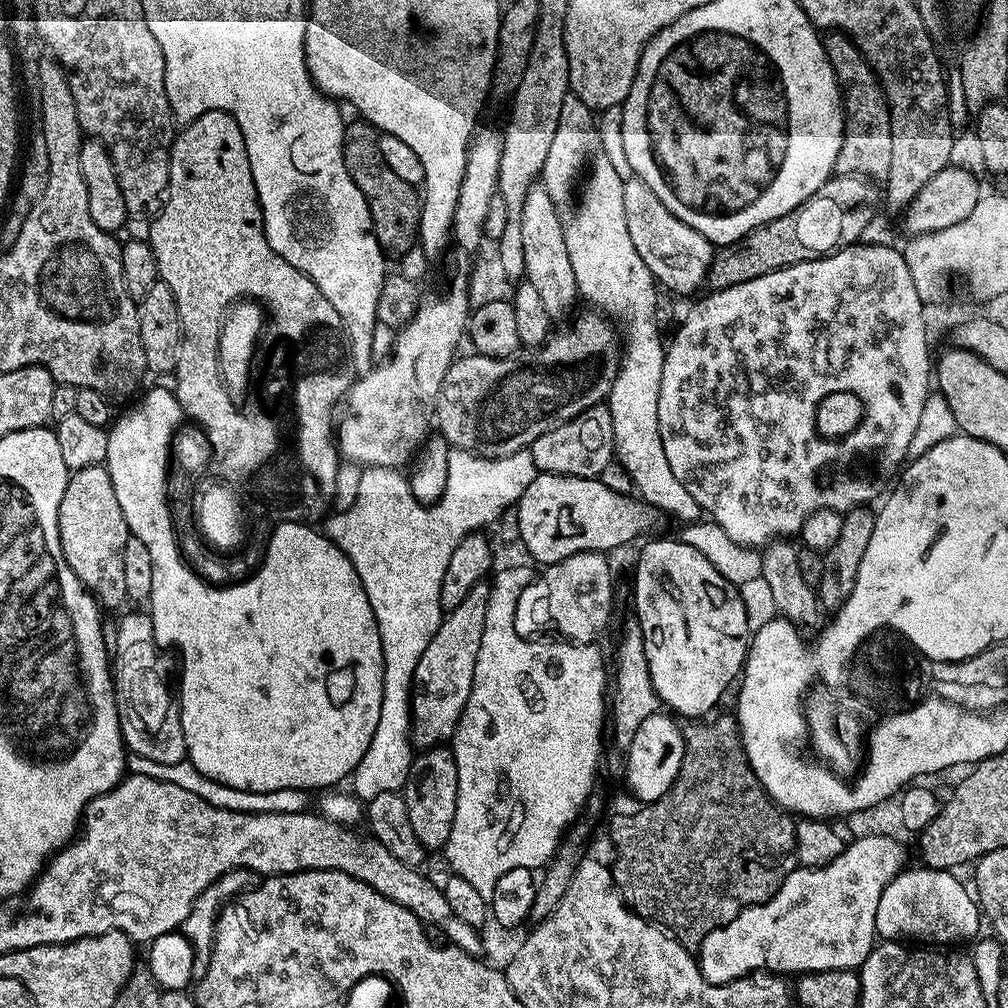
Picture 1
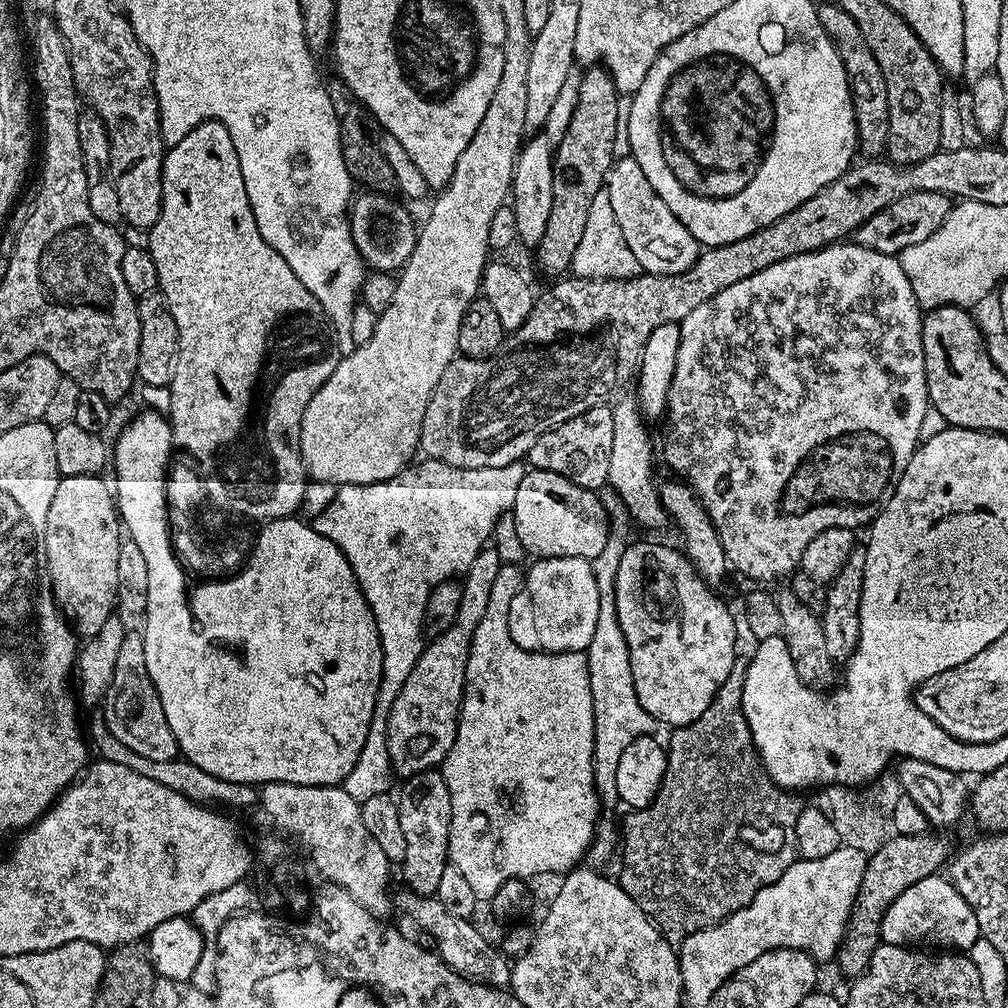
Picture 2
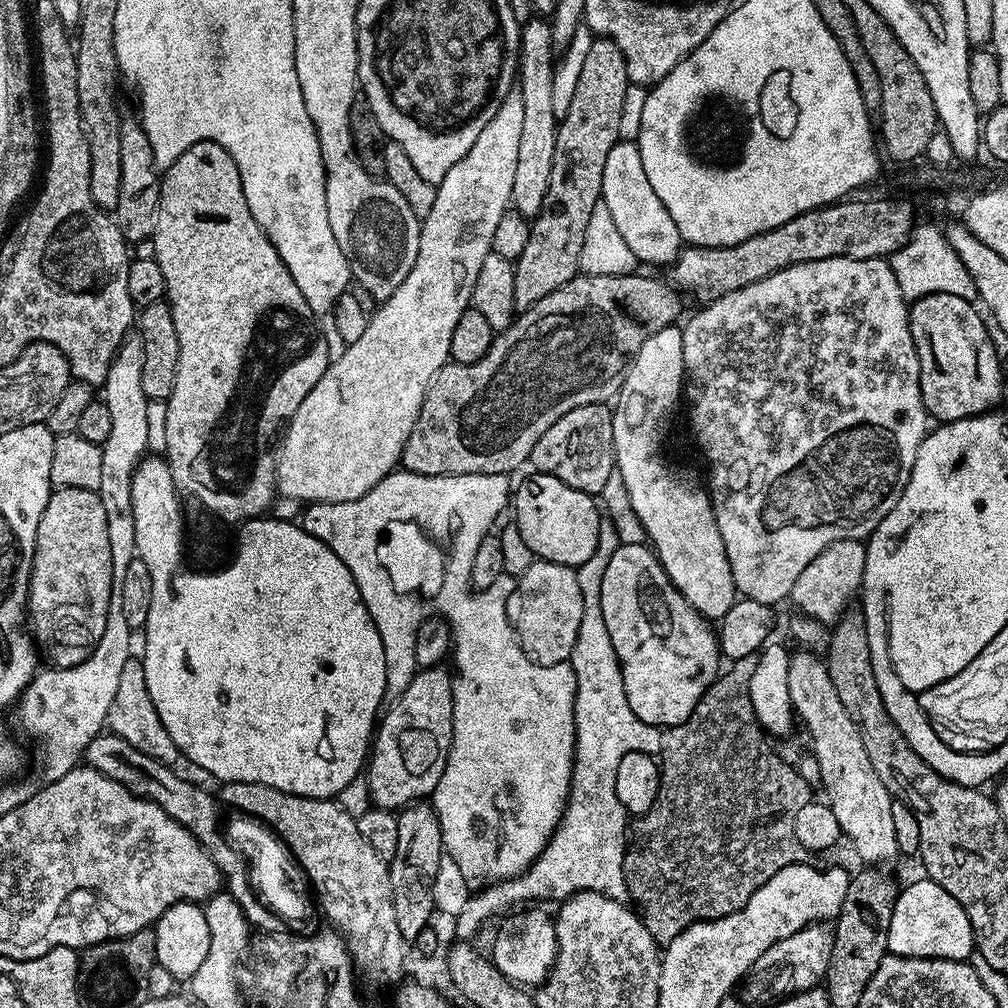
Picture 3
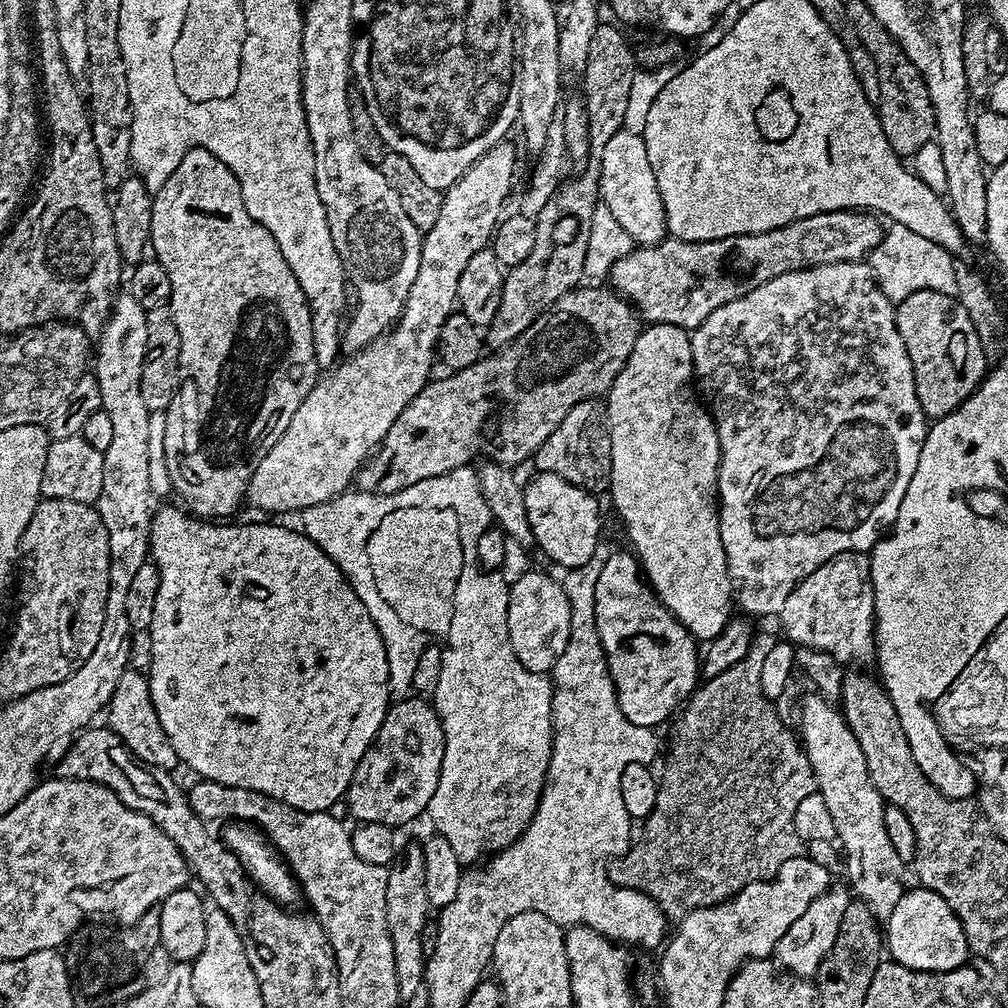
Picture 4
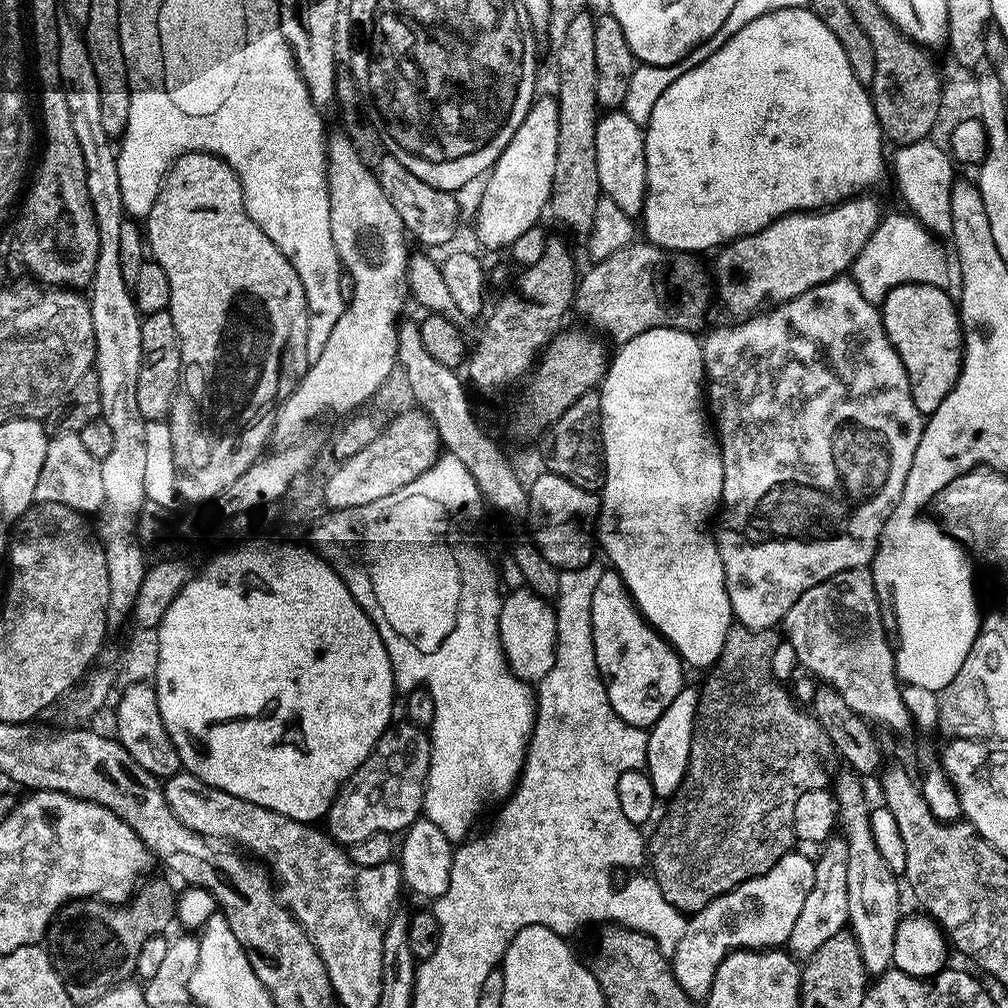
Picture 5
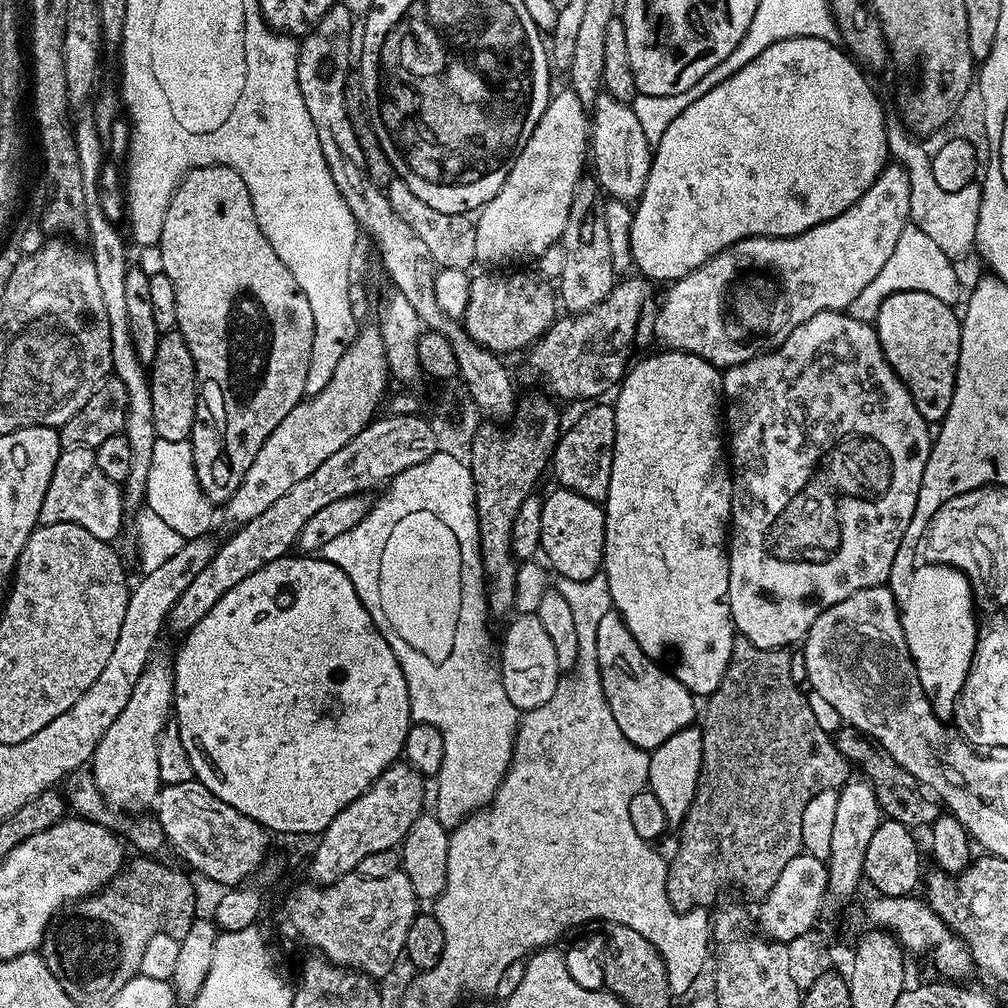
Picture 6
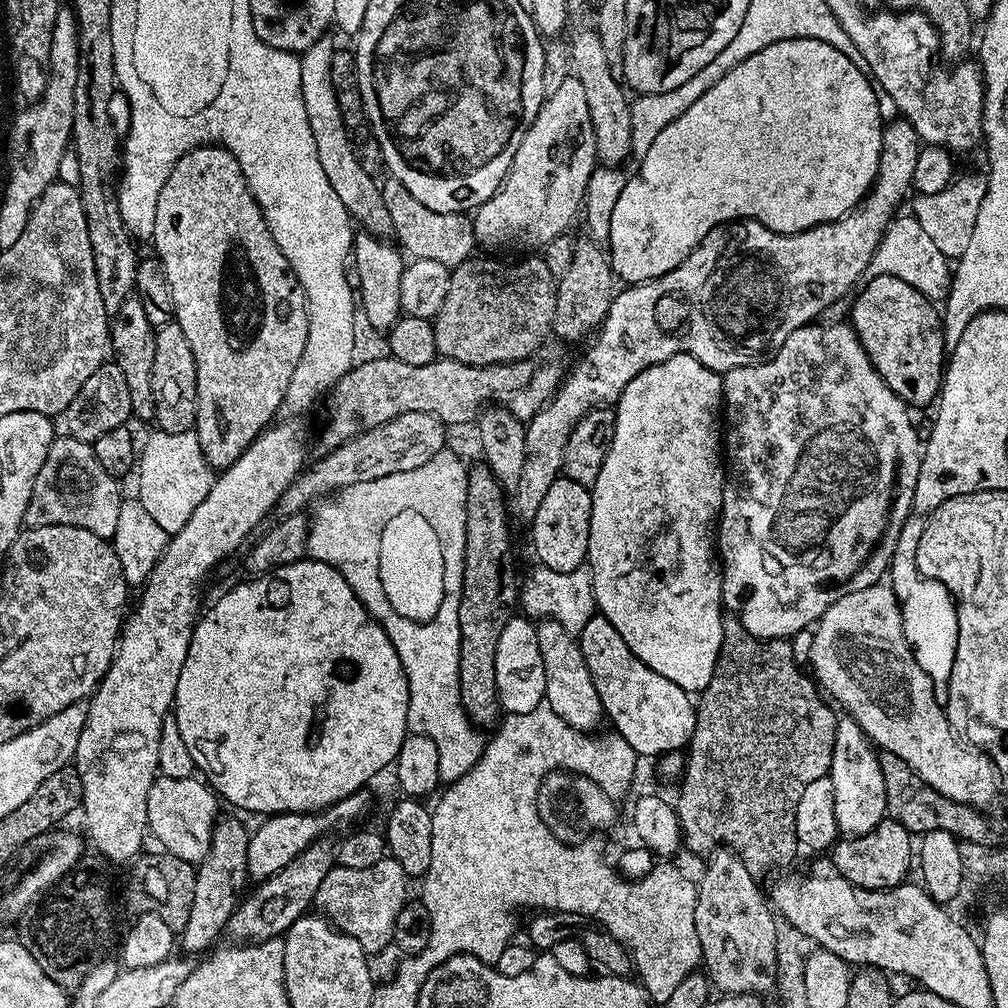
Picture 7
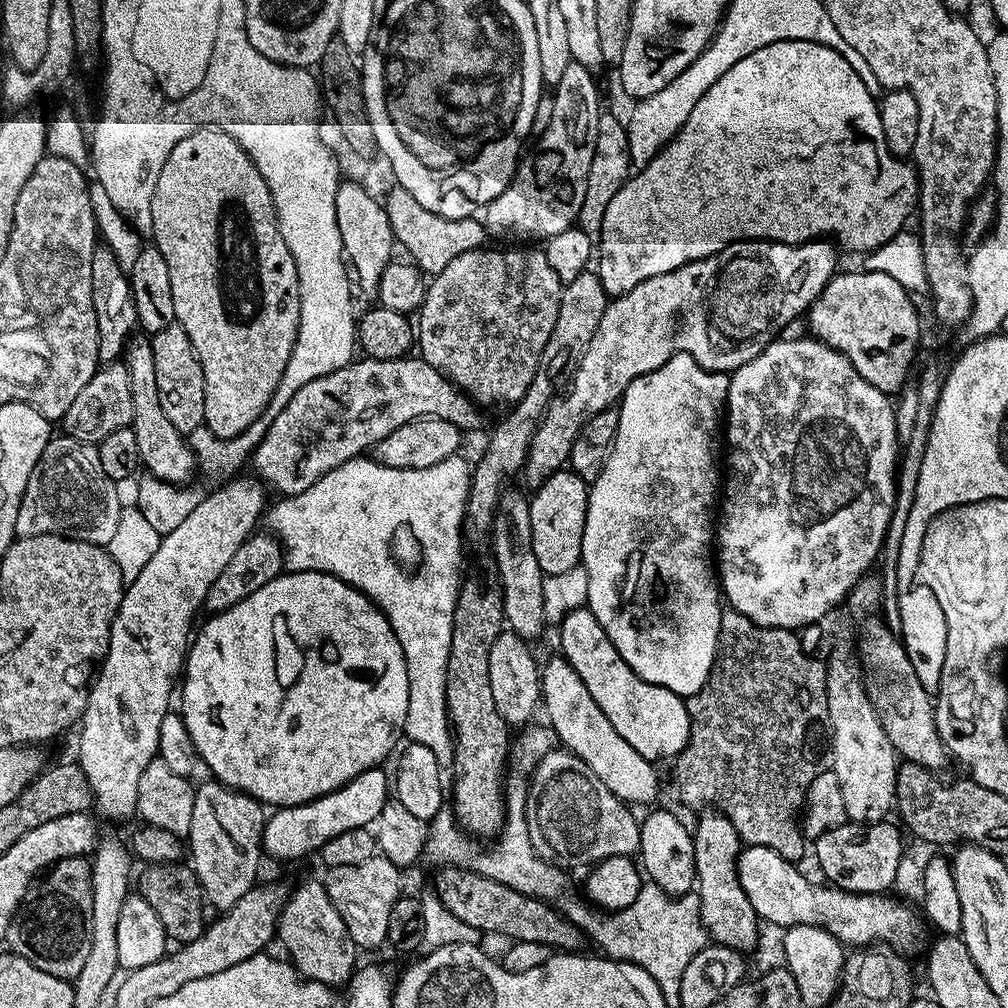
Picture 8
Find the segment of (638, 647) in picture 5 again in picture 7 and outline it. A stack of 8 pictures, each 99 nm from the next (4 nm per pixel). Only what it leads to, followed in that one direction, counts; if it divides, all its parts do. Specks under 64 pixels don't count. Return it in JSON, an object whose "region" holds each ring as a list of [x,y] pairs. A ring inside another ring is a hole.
{"region":[[[595,614],[589,618],[578,639],[605,717],[612,719],[616,727],[613,728],[615,735],[626,738],[641,757],[652,758],[679,752],[691,741],[696,725],[693,697],[682,686],[670,682],[670,678],[662,678],[662,674],[650,670],[646,662],[639,660],[606,617]]]}

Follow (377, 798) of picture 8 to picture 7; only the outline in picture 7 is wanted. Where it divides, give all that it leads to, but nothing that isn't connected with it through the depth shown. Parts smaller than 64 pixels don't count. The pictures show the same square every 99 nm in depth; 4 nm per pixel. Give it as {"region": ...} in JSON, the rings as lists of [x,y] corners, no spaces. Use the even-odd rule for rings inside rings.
{"region":[[[366,790],[355,792],[347,798],[332,804],[319,813],[287,812],[277,813],[262,820],[262,824],[249,835],[247,846],[248,877],[251,881],[265,880],[282,869],[298,856],[306,846],[319,839],[331,825],[338,828],[354,823],[366,810],[370,796]]]}

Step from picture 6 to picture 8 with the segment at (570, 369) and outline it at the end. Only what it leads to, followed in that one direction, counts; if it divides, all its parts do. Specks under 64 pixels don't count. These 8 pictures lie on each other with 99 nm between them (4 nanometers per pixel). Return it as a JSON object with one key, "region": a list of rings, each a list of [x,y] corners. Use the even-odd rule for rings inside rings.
{"region":[[[353,359],[352,363],[306,382],[274,418],[274,426],[250,457],[250,468],[269,489],[281,497],[297,496],[330,470],[363,457],[387,435],[411,420],[426,416],[442,418],[461,430],[484,428],[477,401],[460,391],[444,373],[434,370],[425,360]]]}

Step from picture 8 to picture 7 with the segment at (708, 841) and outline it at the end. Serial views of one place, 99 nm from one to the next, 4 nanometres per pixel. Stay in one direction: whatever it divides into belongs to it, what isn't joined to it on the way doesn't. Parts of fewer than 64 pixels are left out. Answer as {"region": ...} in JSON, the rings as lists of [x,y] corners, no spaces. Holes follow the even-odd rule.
{"region":[[[717,850],[707,857],[704,877],[699,877],[694,906],[694,930],[698,930],[698,942],[703,967],[713,989],[729,996],[751,996],[772,992],[777,987],[775,956],[775,928],[777,917],[766,895],[759,888],[757,877],[746,870],[743,862],[731,850]]]}

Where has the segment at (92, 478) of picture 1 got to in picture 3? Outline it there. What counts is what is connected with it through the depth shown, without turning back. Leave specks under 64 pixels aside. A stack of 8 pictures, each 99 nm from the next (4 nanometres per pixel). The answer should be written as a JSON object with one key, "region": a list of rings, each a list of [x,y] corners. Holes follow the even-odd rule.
{"region":[[[56,488],[52,497],[46,502],[46,510],[42,510],[42,518],[38,522],[36,549],[32,563],[32,582],[28,590],[28,612],[30,613],[30,628],[34,633],[35,643],[39,651],[49,656],[51,663],[57,668],[69,668],[81,664],[90,650],[102,638],[102,630],[106,630],[106,614],[110,610],[110,594],[112,593],[112,563],[110,562],[110,537],[106,531],[106,510],[102,506],[99,491],[91,492],[81,488]]]}

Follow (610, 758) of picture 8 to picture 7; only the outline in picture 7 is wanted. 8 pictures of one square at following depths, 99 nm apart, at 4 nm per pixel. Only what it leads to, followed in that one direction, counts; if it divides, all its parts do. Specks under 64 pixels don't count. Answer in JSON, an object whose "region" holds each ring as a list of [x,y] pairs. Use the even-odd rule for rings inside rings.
{"region":[[[541,619],[536,624],[538,634],[538,650],[542,650],[542,667],[546,670],[547,707],[562,718],[574,730],[588,734],[605,719],[604,707],[600,704],[598,690],[594,690],[594,682],[590,678],[590,670],[586,666],[586,658],[580,649],[580,641],[566,632],[566,627],[552,619]]]}

